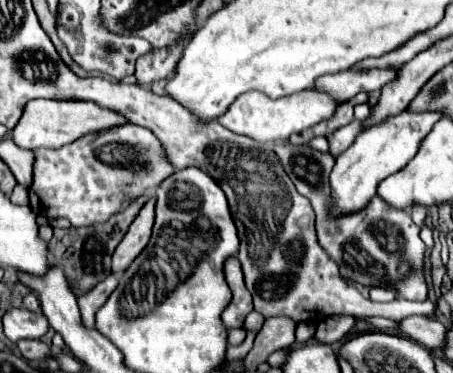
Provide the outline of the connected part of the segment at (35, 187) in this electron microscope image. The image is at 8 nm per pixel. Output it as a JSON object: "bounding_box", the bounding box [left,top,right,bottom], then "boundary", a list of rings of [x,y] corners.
{"bounding_box":[28,122,172,226],"boundary":[[[126,122],[124,126],[112,126],[112,130],[102,130],[96,134],[86,134],[76,142],[62,146],[58,150],[36,150],[32,166],[32,184],[28,188],[32,212],[48,220],[66,218],[72,226],[92,226],[106,222],[112,214],[120,212],[126,200],[134,200],[144,194],[146,188],[158,186],[164,178],[172,174],[172,166],[166,160],[166,150],[162,142],[152,134],[152,130]]]}

